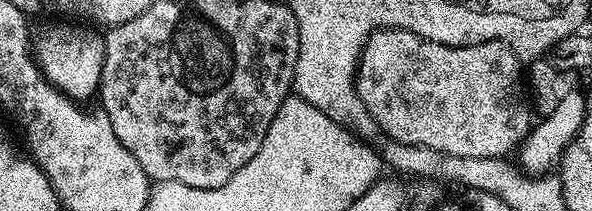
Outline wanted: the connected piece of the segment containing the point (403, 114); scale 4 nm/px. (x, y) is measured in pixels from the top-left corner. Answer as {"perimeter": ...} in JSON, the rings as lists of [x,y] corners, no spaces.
{"perimeter":[[[379,29],[371,34],[366,47],[363,48],[363,54],[359,56],[359,67],[355,71],[355,94],[361,99],[361,103],[365,103],[369,115],[375,120],[378,132],[384,133],[382,135],[384,138],[399,141],[402,145],[433,147],[433,151],[445,151],[449,155],[506,158],[518,150],[533,128],[533,120],[531,121],[533,113],[525,96],[525,85],[522,80],[519,82],[519,65],[520,58],[516,57],[514,49],[510,49],[504,41],[478,41],[476,45],[442,45],[413,35],[404,29]]]}

